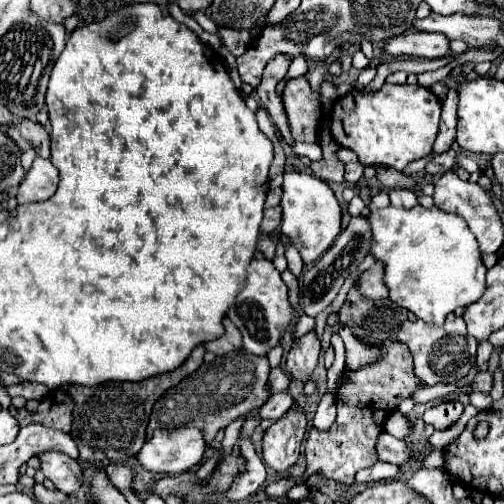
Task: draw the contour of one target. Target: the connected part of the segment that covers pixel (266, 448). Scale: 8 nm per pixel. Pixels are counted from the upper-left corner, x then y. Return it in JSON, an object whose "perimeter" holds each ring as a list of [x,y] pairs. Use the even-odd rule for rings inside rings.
{"perimeter":[[[292,406],[288,414],[276,420],[262,440],[262,458],[276,472],[288,472],[300,454],[300,444],[306,432],[306,414],[300,406]]]}

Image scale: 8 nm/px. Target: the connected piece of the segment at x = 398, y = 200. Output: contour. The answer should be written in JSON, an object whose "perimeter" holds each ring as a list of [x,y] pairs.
{"perimeter":[[[391,190],[389,192],[391,205],[411,209],[418,204],[415,193],[411,190]]]}

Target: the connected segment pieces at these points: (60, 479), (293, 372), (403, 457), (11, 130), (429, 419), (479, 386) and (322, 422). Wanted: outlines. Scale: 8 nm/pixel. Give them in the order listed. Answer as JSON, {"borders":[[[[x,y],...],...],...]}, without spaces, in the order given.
{"borders":[[[[42,452],[42,472],[46,478],[54,482],[54,486],[66,494],[74,494],[80,490],[82,482],[82,466],[78,460],[70,458],[62,452]]],[[[314,330],[306,336],[294,340],[294,346],[286,360],[286,370],[296,382],[308,382],[320,356],[320,340],[316,338]]],[[[382,432],[378,438],[378,458],[382,462],[392,462],[392,464],[406,464],[412,458],[416,458],[416,452],[412,450],[412,444],[406,440],[392,438],[388,432]]],[[[22,118],[22,120],[16,120],[14,124],[10,124],[6,132],[22,150],[36,148],[38,156],[42,156],[42,158],[50,156],[50,136],[40,122]]],[[[458,400],[440,402],[424,412],[424,422],[432,424],[436,430],[446,430],[450,424],[454,424],[462,416],[464,404]]],[[[480,370],[476,376],[474,376],[474,390],[476,392],[490,392],[492,390],[492,384],[494,384],[494,376],[492,376],[492,372],[488,372],[488,370]]],[[[326,393],[322,396],[314,415],[313,424],[319,430],[327,430],[336,420],[336,397]]]]}

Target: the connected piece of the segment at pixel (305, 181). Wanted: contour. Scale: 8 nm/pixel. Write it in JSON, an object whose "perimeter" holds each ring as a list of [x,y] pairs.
{"perimeter":[[[284,172],[284,194],[282,194],[282,234],[288,236],[290,244],[300,252],[304,264],[316,262],[338,238],[342,230],[342,208],[328,186],[328,182],[304,174],[304,172]]]}

